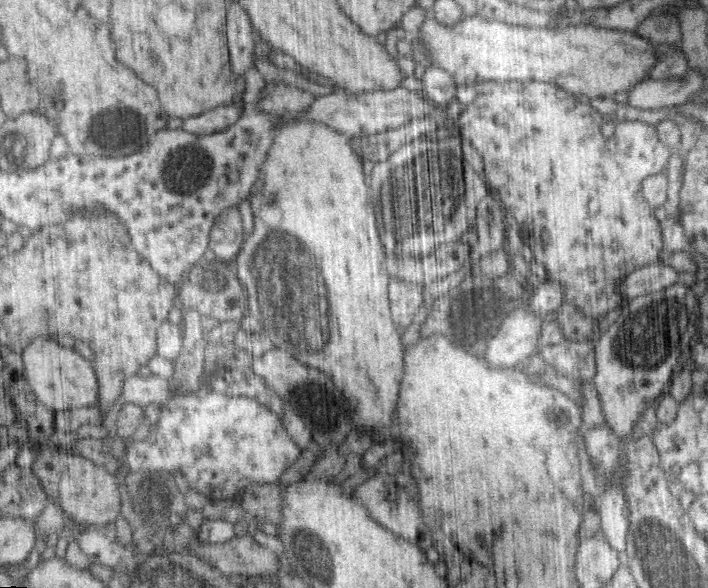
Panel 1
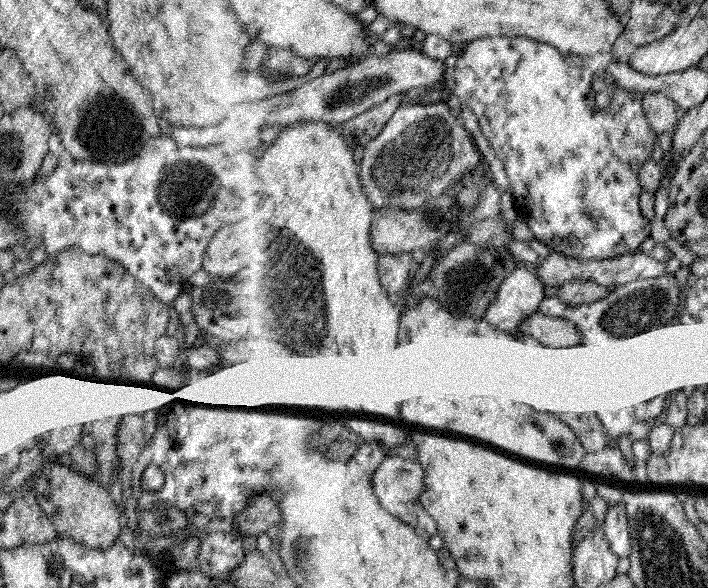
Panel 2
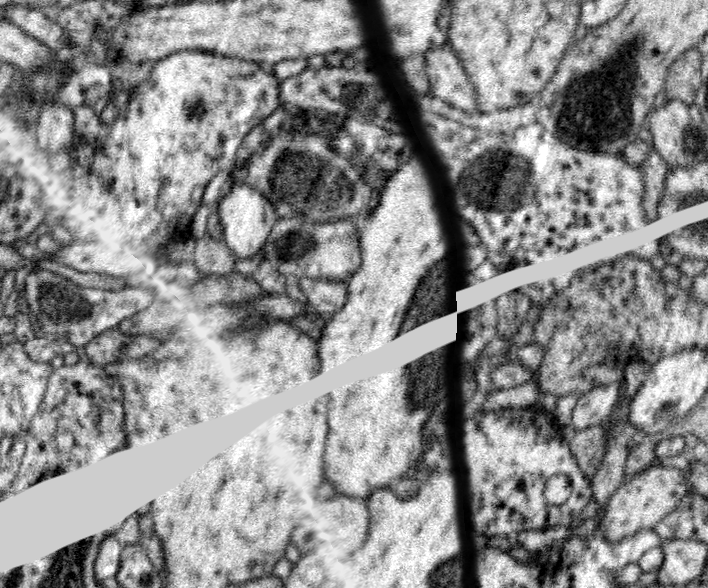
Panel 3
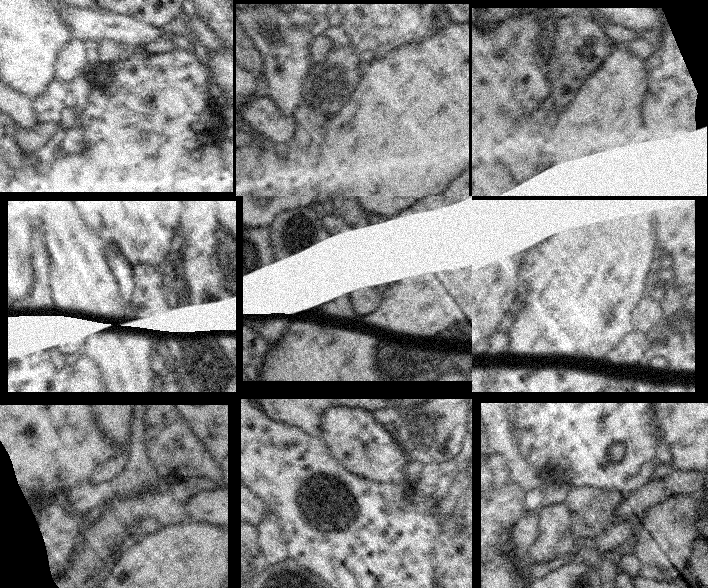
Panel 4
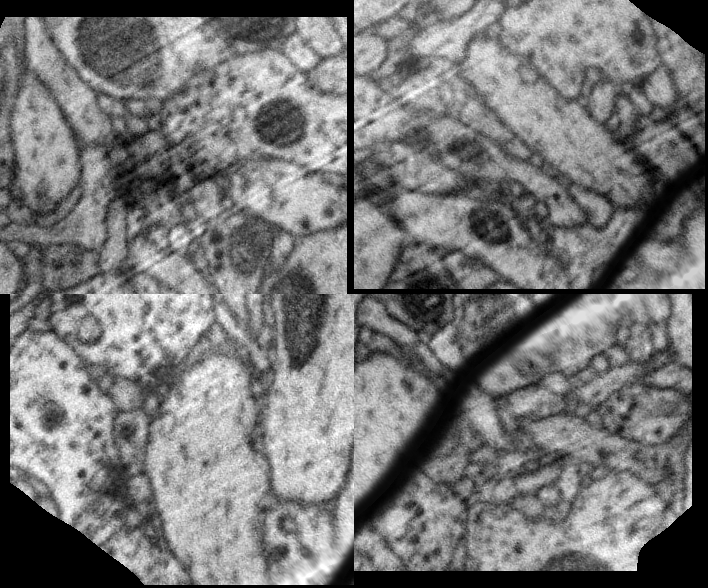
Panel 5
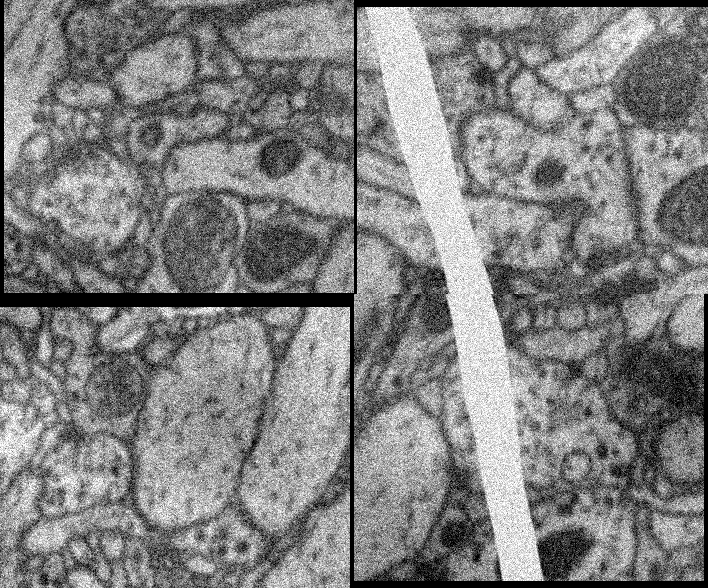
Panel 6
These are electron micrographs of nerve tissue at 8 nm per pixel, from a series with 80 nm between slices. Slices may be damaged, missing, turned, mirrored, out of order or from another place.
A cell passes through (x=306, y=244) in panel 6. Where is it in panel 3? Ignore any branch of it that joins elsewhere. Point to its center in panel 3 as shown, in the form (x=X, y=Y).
(x=327, y=251)

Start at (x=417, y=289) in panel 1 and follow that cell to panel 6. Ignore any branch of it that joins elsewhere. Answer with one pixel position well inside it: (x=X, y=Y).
(x=286, y=314)

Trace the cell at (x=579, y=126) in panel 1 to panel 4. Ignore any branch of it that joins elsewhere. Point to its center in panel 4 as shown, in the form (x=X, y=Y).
(x=146, y=112)

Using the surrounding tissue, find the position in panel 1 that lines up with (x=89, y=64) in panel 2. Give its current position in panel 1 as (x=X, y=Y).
(x=92, y=69)

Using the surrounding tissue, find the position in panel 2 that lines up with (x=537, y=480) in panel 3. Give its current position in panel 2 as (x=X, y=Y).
(x=172, y=465)

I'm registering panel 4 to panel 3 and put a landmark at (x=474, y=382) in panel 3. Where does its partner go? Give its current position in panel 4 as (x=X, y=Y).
(x=487, y=421)

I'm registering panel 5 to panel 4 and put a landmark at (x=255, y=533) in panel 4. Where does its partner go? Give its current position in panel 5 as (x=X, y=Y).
(x=325, y=58)

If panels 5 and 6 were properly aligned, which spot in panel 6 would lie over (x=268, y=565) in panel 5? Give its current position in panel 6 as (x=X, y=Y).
(x=253, y=581)

